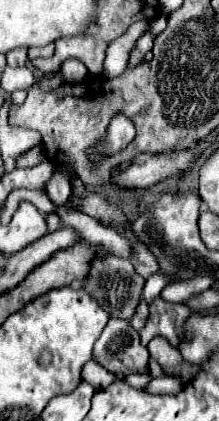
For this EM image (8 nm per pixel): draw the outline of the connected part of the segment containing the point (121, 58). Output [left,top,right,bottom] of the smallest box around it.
[103,21,149,77]

